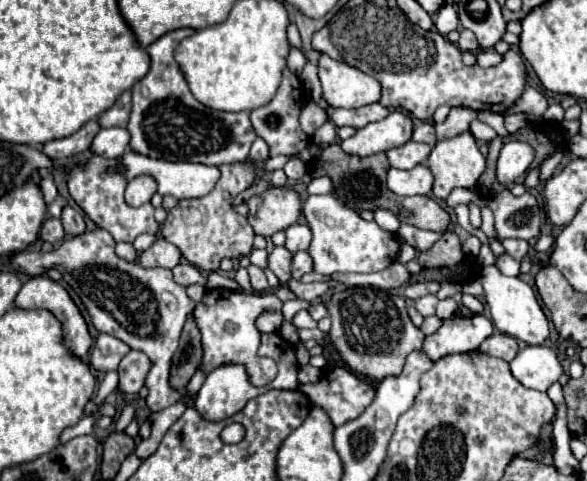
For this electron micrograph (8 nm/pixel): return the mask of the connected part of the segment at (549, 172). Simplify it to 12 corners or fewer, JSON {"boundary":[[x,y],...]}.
{"boundary":[[556,152],[540,164],[541,181],[553,175],[566,152]]}

